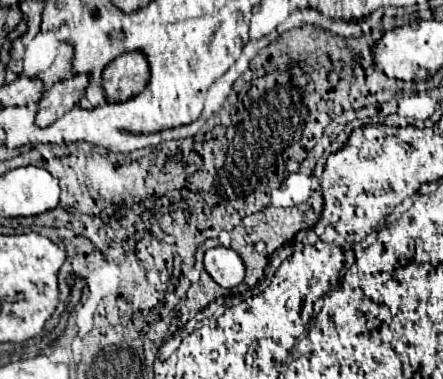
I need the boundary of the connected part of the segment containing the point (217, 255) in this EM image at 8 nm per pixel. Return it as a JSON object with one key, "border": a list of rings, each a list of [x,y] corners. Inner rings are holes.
{"border":[[[217,246],[205,252],[205,270],[223,288],[233,288],[245,278],[245,264],[241,256],[225,246]]]}

